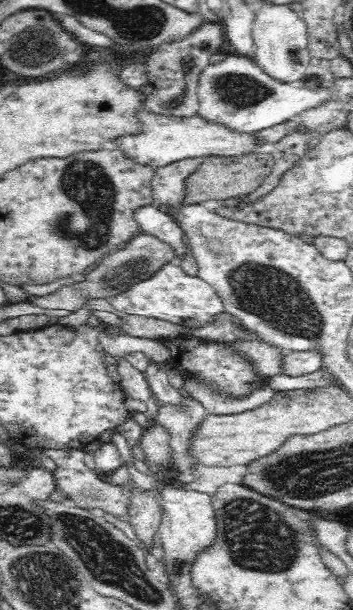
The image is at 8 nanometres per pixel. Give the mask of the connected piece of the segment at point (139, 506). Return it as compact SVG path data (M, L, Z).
M140 488L132 492L134 496L130 508L130 524L134 526L138 538L152 550L152 538L154 534L158 534L163 516L160 492L144 492Z

